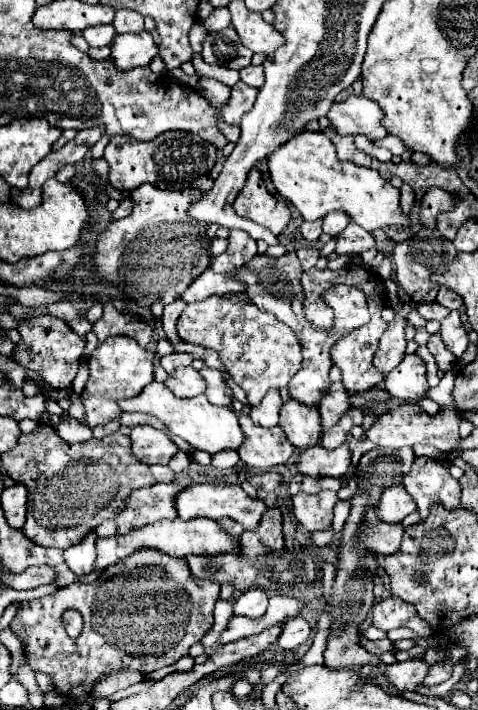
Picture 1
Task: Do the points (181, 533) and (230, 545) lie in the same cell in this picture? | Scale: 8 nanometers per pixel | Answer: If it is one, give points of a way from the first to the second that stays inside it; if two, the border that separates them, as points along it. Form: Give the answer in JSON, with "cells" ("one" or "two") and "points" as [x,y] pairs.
{"cells":"one","points":[[205,539]]}

